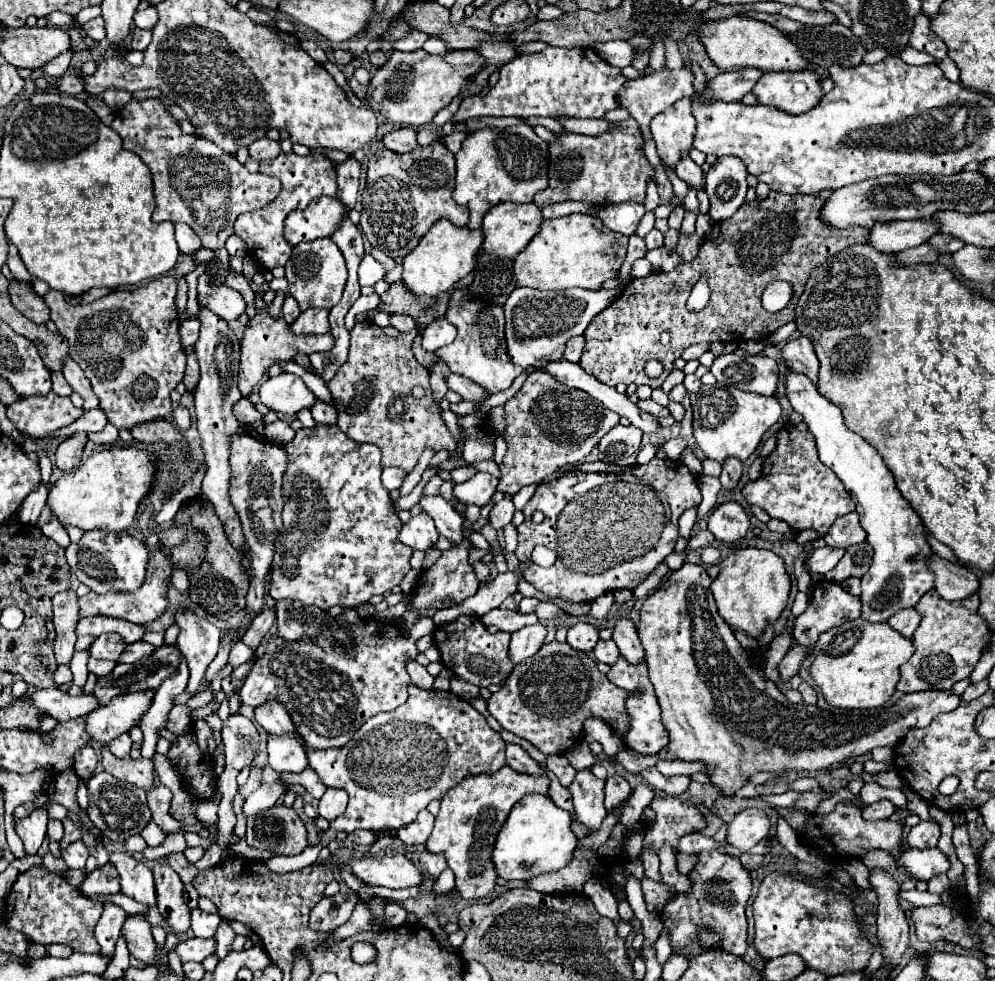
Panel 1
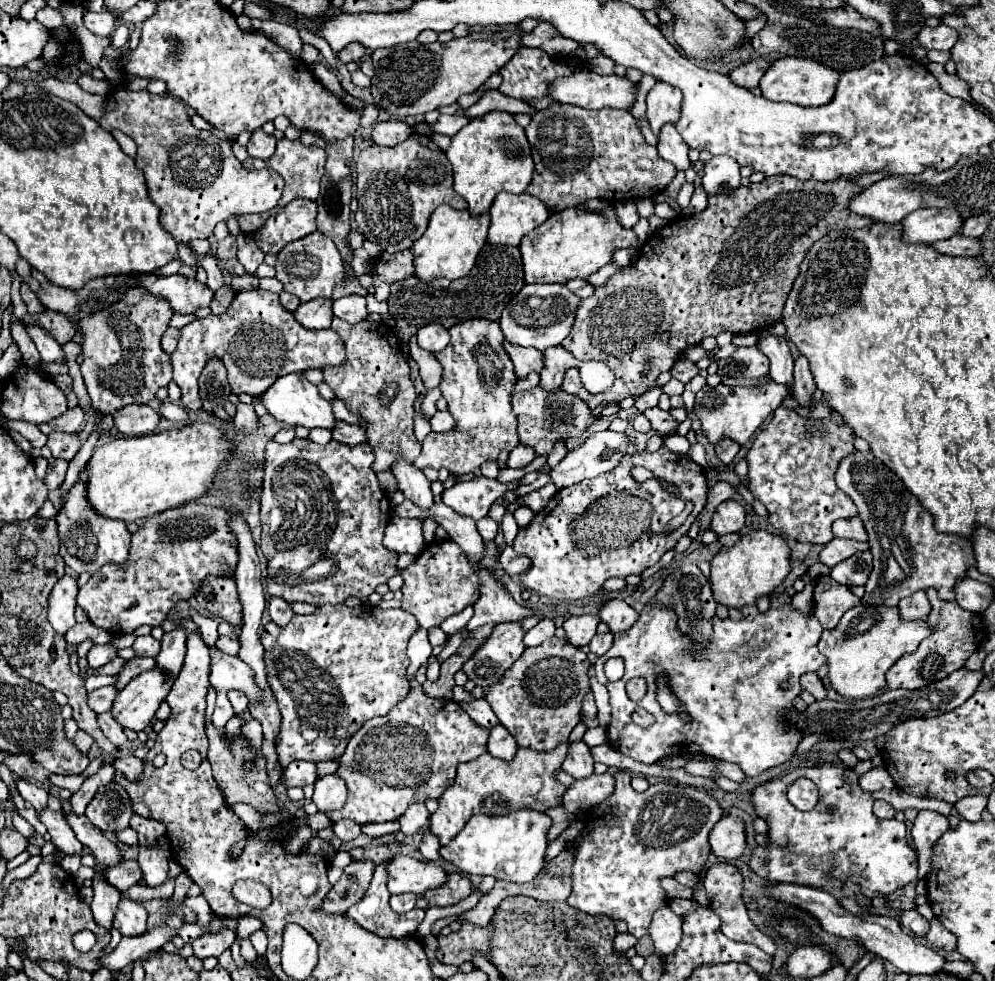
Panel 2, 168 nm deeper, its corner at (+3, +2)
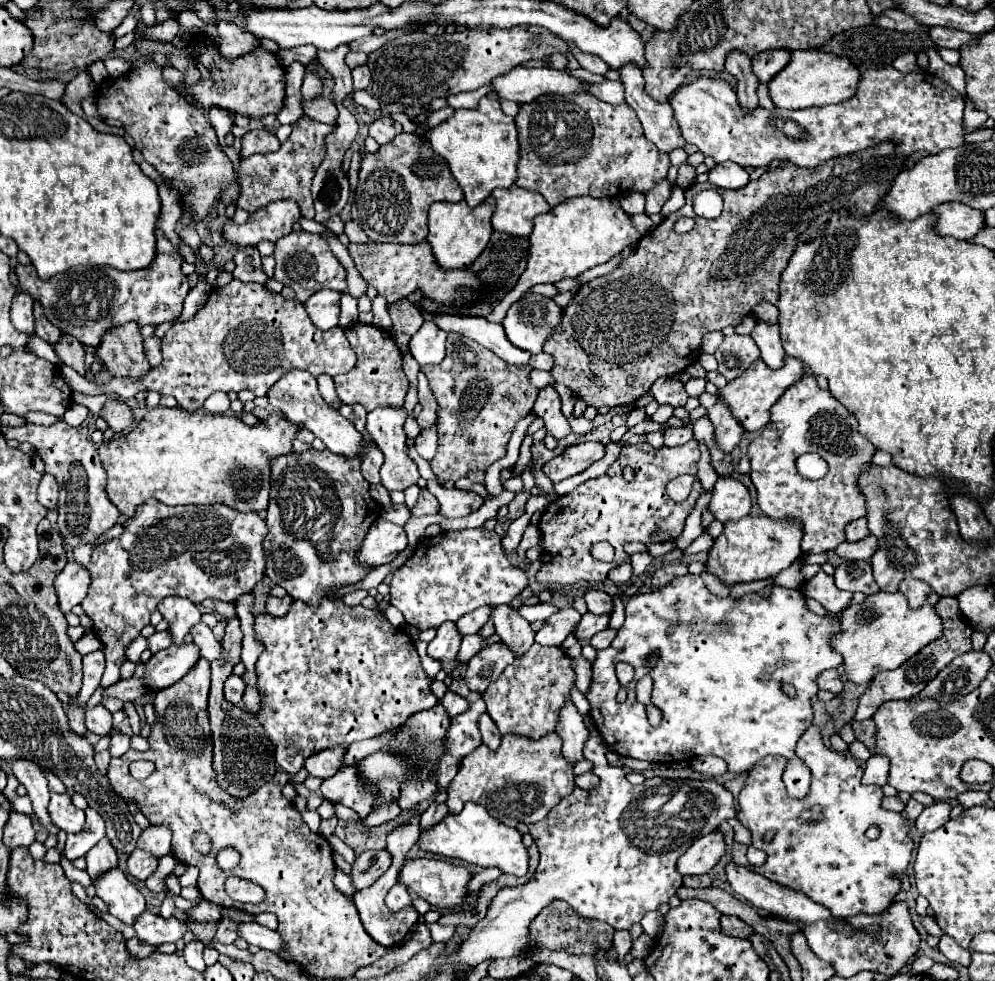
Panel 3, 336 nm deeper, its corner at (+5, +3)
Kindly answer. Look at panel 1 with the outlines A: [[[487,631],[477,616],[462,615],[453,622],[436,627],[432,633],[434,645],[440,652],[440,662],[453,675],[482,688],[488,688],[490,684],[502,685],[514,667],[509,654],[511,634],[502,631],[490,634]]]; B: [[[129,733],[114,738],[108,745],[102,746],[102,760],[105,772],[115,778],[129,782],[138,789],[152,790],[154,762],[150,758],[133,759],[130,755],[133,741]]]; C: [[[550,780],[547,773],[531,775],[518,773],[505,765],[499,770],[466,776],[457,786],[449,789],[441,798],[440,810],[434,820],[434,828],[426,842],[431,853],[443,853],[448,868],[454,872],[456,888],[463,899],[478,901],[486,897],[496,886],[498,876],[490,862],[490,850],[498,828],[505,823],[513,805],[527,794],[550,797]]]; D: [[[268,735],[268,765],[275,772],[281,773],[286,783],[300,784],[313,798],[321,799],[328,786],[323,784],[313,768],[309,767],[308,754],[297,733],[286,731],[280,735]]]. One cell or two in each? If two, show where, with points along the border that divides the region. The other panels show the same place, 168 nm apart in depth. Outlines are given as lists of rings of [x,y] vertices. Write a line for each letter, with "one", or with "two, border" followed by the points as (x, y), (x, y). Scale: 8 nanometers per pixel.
A: one
B: two, border (108, 745), (108, 749), (115, 755), (122, 758), (128, 756)
C: one
D: two, border (308, 765), (300, 772), (283, 772), (281, 774)

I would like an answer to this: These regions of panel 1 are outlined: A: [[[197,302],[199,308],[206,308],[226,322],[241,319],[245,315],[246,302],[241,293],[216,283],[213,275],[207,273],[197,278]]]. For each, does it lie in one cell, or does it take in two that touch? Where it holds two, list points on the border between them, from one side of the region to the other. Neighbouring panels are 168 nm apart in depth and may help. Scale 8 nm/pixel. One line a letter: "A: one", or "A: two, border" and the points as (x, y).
A: one

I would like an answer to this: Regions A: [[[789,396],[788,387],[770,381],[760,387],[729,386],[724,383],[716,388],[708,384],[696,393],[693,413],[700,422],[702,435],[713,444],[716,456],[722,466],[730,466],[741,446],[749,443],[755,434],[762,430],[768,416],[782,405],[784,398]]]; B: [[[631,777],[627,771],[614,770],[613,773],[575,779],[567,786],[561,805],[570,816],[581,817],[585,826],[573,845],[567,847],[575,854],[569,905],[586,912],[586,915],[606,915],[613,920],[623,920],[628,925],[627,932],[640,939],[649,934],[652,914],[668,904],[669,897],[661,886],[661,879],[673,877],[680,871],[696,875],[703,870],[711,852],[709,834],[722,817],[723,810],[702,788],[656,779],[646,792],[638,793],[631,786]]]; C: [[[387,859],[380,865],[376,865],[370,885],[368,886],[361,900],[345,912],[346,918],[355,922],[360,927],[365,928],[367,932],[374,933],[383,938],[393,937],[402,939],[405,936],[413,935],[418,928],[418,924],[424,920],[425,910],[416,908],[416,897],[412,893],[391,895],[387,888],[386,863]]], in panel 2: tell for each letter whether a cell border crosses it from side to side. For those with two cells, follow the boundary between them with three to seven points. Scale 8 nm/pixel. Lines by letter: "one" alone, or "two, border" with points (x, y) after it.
A: two, border (740, 446), (732, 439), (726, 438), (722, 439), (715, 447)
B: two, border (613, 773), (614, 791), (596, 805), (590, 806), (580, 816)
C: two, border (390, 894), (389, 907), (395, 913), (404, 913), (414, 907)

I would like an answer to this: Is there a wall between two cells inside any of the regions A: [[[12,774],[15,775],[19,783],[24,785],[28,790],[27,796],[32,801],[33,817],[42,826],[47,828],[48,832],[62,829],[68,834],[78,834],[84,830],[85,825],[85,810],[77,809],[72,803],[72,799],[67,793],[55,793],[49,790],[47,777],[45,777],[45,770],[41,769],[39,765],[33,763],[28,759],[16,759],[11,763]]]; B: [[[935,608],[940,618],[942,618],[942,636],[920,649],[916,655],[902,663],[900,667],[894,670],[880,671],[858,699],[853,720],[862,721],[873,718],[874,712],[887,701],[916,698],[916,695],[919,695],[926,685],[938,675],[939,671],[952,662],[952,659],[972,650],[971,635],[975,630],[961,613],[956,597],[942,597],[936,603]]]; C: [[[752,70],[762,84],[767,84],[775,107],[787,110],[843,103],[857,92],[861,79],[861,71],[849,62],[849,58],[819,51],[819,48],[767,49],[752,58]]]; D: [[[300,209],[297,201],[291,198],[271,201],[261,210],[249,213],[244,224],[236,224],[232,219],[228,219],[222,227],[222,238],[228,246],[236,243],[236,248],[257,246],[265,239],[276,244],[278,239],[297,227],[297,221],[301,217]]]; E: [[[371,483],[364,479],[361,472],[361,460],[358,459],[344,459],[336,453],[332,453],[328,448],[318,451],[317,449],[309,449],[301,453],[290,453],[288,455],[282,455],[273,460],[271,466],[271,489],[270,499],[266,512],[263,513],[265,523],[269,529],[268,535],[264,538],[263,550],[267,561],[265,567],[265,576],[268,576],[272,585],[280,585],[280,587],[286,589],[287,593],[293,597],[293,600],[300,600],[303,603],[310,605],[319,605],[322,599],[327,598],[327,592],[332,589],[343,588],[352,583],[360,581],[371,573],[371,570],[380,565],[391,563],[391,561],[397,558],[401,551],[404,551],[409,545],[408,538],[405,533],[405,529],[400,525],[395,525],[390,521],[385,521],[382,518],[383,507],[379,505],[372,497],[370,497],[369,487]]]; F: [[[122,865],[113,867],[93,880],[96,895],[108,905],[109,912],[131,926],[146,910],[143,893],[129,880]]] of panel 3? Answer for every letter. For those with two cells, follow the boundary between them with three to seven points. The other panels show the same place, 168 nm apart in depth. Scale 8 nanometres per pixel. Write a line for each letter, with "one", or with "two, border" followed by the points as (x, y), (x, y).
A: two, border (50, 790), (47, 813), (54, 828)
B: one
C: two, border (791, 50), (788, 62), (766, 83)
D: one
E: two, border (380, 515), (363, 536), (355, 554), (361, 563), (371, 569)
F: one

